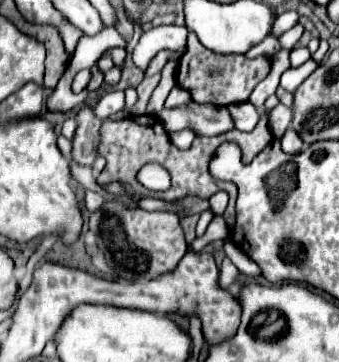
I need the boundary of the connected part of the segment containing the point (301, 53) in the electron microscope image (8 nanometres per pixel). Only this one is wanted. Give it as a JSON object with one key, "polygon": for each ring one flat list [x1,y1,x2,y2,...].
{"polygon":[[295,47,295,49,291,49,291,53,289,53,291,67,299,67,299,65,303,65,309,57,311,57,309,49,303,49,303,47]]}

